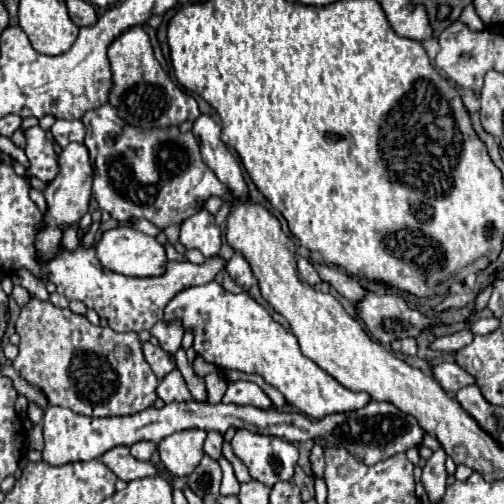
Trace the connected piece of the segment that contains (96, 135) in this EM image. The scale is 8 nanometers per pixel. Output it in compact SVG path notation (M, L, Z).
M112 104L88 110L82 122L86 126L84 144L94 168L92 194L100 208L120 226L130 226L132 218L146 218L164 230L200 212L210 196L222 198L228 192L218 176L204 164L192 132L180 132L178 126L152 128L150 132L130 128L130 124L118 120Z

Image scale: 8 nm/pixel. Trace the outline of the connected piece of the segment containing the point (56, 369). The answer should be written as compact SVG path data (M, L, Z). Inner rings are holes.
M34 298L34 306L24 306L16 322L16 332L20 334L20 354L12 362L22 378L44 390L50 404L70 408L84 416L128 416L150 408L156 402L158 378L154 376L150 364L144 360L142 344L136 332L114 332L112 328L94 326L86 316L70 312L70 308L56 308L50 302Z

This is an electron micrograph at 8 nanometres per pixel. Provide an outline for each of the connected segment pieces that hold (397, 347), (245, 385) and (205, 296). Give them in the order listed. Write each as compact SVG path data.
M404 338L404 340L394 340L392 342L392 350L406 354L406 356L416 356L416 340L414 338Z
M230 382L222 402L224 404L238 404L238 406L250 404L256 408L272 408L270 398L254 382Z
M208 282L204 286L186 288L180 294L176 294L164 310L164 320L174 320L174 318L180 318L184 328L192 328L194 350L198 354L202 354L208 362L212 362L220 368L232 368L232 370L240 370L246 374L260 374L270 386L274 386L282 392L282 396L288 400L288 404L292 404L294 408L298 408L300 412L304 412L310 418L324 418L324 416L336 414L336 412L352 412L352 410L364 408L370 402L368 392L352 392L352 390L344 388L328 372L324 372L318 364L314 364L310 358L306 358L300 352L296 336L292 332L288 332L282 324L274 322L272 316L268 314L268 310L264 306L260 306L256 300L252 300L246 292L242 292L242 294L224 292L224 290L220 290L218 282Z

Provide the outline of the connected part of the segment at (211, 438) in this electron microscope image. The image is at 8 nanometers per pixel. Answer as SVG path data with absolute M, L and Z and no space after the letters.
M208 432L206 442L204 442L204 452L212 458L220 458L222 454L222 434L220 432Z

